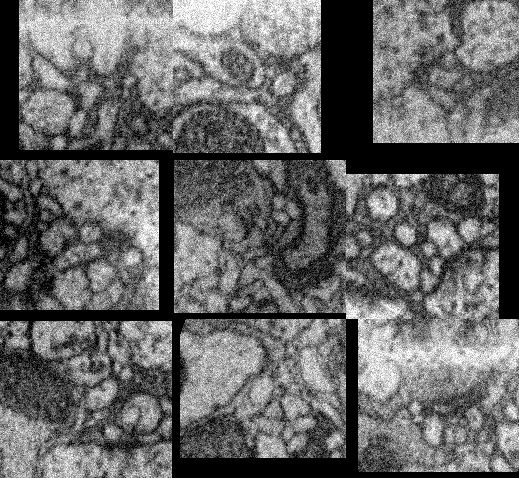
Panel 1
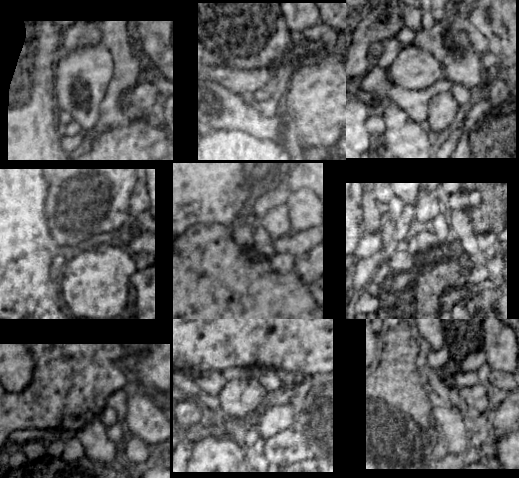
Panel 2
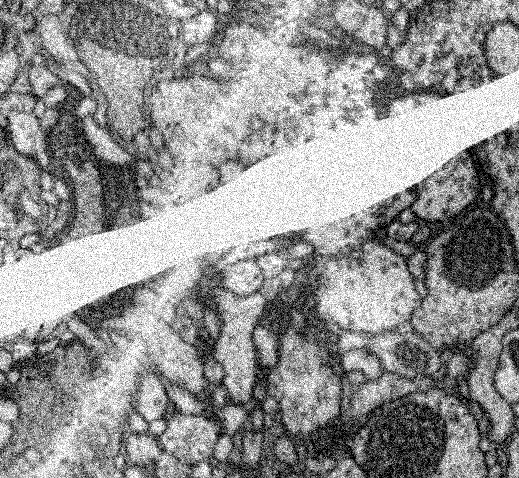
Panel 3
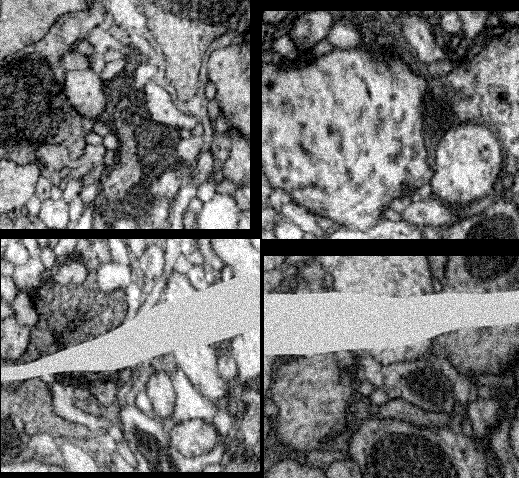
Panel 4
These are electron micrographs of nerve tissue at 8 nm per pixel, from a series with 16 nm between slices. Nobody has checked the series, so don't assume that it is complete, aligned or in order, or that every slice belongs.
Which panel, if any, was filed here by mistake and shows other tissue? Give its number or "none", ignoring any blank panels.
none

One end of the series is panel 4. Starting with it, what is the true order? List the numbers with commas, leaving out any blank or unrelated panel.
4, 2, 1, 3

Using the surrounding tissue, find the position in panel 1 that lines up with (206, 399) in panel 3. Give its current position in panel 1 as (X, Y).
(71, 74)

